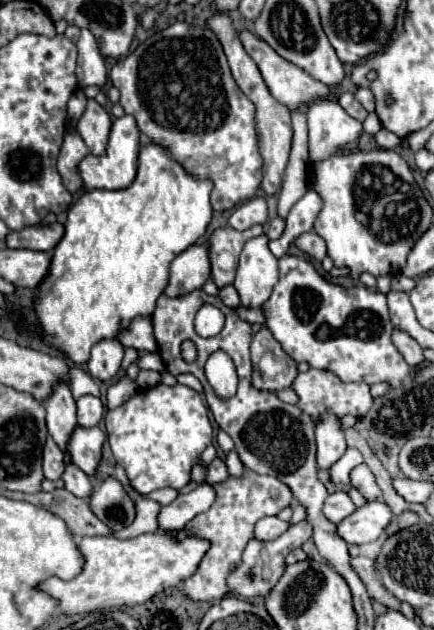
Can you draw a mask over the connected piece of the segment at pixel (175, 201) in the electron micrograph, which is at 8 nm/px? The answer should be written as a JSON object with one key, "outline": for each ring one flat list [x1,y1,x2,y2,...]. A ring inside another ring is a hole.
{"outline":[[155,141,139,149,139,169,135,181,117,191,91,189,69,207,65,235,53,251,53,261,47,279,39,285,35,311,39,325,45,331,45,341,67,353,73,363,89,359,91,345,105,337,115,337,121,327,137,315,151,315,157,297,169,281,169,263,195,245,207,231,211,221,211,191,213,181,193,177,181,163,177,163,169,149]]}

